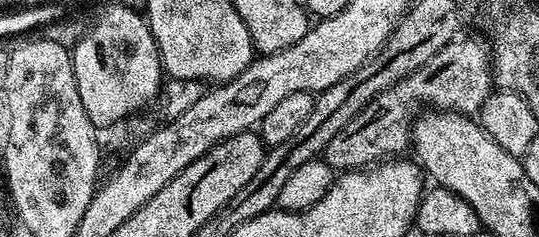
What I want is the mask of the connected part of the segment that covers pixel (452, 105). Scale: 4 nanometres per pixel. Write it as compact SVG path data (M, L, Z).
M465 36L451 41L430 63L402 79L394 87L382 91L325 147L322 157L333 171L355 171L371 167L385 159L396 159L409 152L412 145L412 122L422 107L436 111L479 114L486 99L494 92L492 54L487 40L475 41Z

